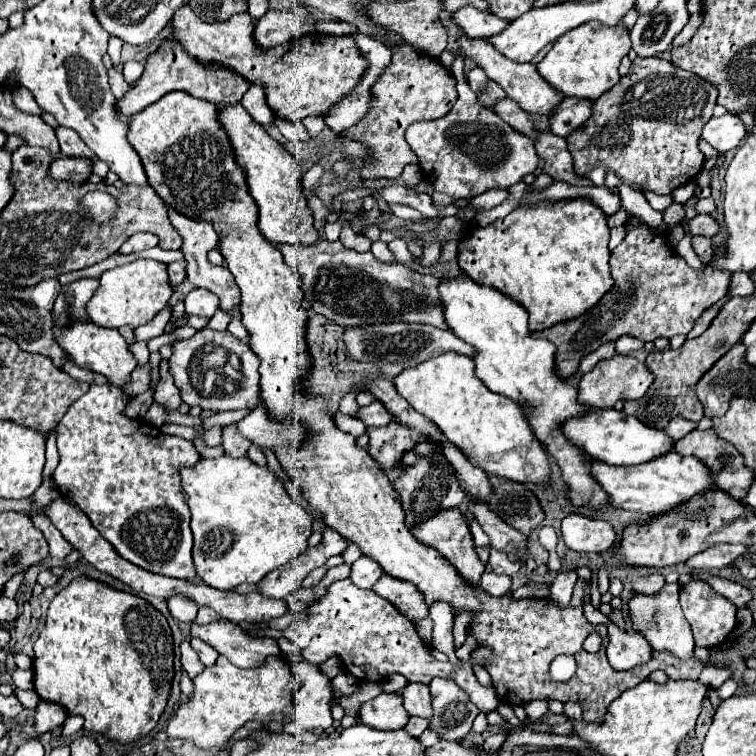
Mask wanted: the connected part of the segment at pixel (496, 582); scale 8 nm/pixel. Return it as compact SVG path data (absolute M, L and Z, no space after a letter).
M486 569L480 581L480 587L490 595L504 597L506 591L512 589L512 579L508 575L496 575L496 573L490 573L490 569Z

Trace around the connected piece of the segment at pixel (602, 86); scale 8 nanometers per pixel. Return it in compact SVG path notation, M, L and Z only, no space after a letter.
M590 21L558 37L554 47L536 67L538 73L564 97L578 97L580 93L580 99L596 101L602 93L606 93L610 87L618 83L620 59L628 51L630 51L630 35L624 25L604 27L598 21Z

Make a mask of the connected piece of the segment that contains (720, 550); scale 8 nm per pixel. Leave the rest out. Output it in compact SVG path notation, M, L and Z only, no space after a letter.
M714 545L712 549L702 551L702 553L694 555L692 559L688 559L686 565L696 571L724 567L724 565L730 565L730 561L744 551L746 551L744 545Z

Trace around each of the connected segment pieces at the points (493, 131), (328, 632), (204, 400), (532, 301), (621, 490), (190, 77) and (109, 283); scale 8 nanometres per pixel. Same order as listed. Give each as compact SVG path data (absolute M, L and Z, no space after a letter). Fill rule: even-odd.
M458 55L450 67L458 85L458 101L442 119L414 123L406 129L406 141L420 159L424 179L434 187L432 199L438 207L458 199L470 199L490 189L508 189L524 175L538 169L534 141L512 129L498 113L484 107L464 77L464 57Z
M348 579L332 583L328 587L328 593L318 603L306 609L304 619L294 620L283 635L298 645L304 659L314 665L320 665L328 657L338 655L344 667L360 681L384 681L394 673L400 673L408 681L416 683L428 683L432 677L450 677L458 683L460 689L468 693L470 701L482 713L490 713L500 705L494 689L478 683L468 661L442 663L434 659L426 645L420 641L414 623L406 615L402 615L388 599L376 595L374 591L358 589Z
M202 329L194 337L176 341L174 355L170 357L170 373L174 377L176 387L182 391L182 397L190 405L200 405L206 411L220 413L228 409L254 409L262 403L260 397L260 359L248 347L246 341L236 339L228 331L212 331ZM210 355L222 355L214 365L210 363Z
M588 199L540 203L538 207L520 205L488 227L472 227L470 235L458 247L458 265L474 281L494 285L494 289L526 307L530 315L530 331L542 331L556 323L580 317L614 287L608 267L608 239L608 217Z
M676 451L666 453L666 457L656 457L646 465L634 465L634 467L618 467L618 465L606 465L602 461L592 461L590 473L598 481L602 491L608 495L608 503L612 507L640 511L648 515L664 513L696 493L714 489L706 465L702 465L696 457L684 457L678 455Z
M166 39L154 53L148 55L142 77L130 85L128 93L122 99L118 99L118 113L122 113L122 117L132 117L134 113L142 111L150 103L156 103L160 97L164 97L170 91L186 91L192 97L206 99L216 105L236 103L242 99L242 95L248 91L248 87L250 87L250 83L242 75L238 75L226 67L206 69L206 65L202 65L194 55L186 53L182 49L182 45L178 45L178 41Z
M138 259L114 269L108 269L100 275L100 285L94 291L94 297L86 305L86 313L90 321L100 327L124 327L130 325L132 329L146 325L154 319L154 315L166 307L168 299L172 297L172 287L168 285L166 263L154 259Z

